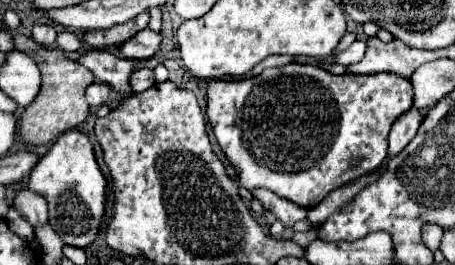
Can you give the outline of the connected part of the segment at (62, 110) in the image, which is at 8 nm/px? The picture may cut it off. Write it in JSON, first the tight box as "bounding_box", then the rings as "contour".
{"bounding_box":[18,48,94,146],"contour":[[[48,48],[42,62],[36,62],[36,64],[42,74],[40,94],[24,110],[24,114],[20,118],[20,126],[18,126],[20,128],[18,136],[28,146],[48,144],[48,142],[56,140],[60,134],[64,134],[64,132],[76,128],[80,122],[84,122],[88,116],[88,102],[84,98],[84,90],[88,84],[94,82],[92,72],[88,68],[76,64],[76,60],[68,58],[58,48]]]}

